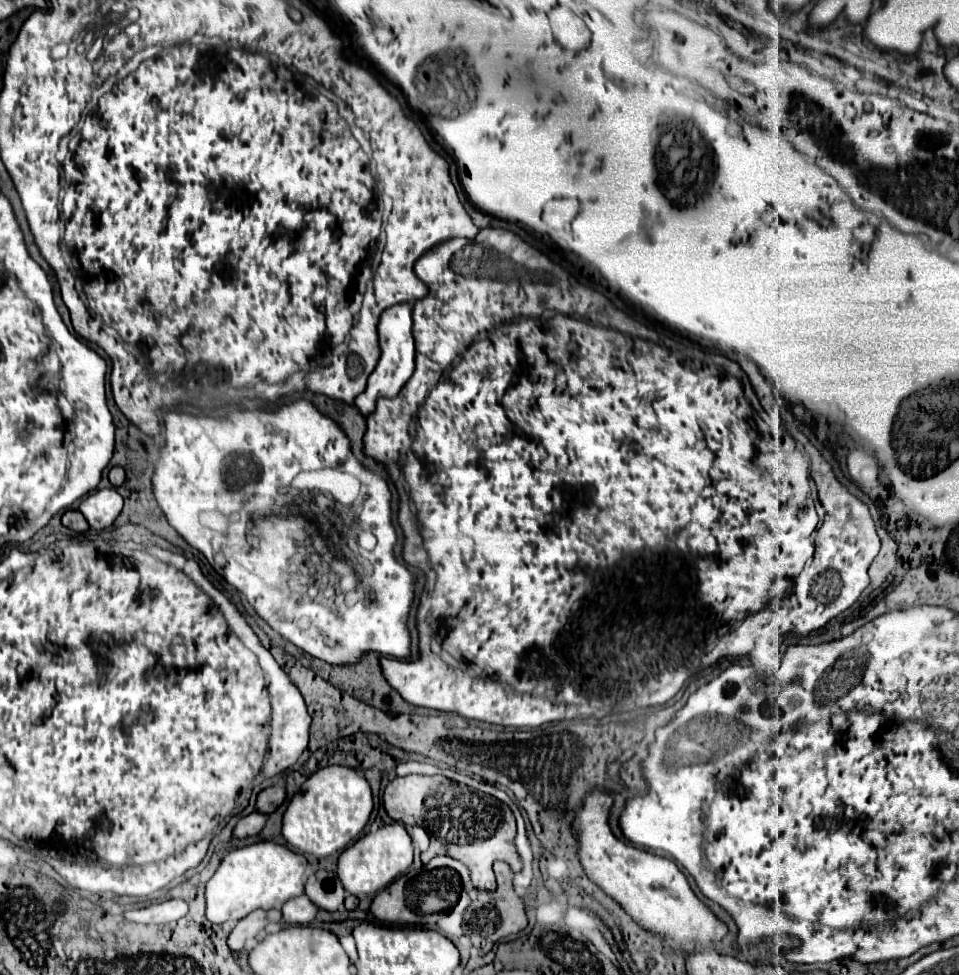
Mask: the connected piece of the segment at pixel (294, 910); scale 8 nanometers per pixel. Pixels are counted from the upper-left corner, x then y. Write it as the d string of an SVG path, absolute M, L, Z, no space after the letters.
M306 894L296 896L294 900L288 900L282 906L282 918L288 924L310 924L314 920L316 912L318 912L318 908L308 900Z

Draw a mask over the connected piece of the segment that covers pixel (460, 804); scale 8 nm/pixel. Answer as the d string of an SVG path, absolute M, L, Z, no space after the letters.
M408 774L396 776L384 790L384 808L388 816L402 824L418 824L438 840L438 854L460 860L470 870L474 888L492 892L496 886L492 864L504 860L514 872L520 872L520 856L514 848L516 820L508 804L490 794L472 790L446 776Z

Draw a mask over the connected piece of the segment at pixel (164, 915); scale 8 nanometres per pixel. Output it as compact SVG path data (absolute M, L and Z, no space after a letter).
M172 898L146 908L130 910L124 914L124 918L132 922L142 922L142 924L168 924L182 918L186 912L188 912L188 904L180 898Z

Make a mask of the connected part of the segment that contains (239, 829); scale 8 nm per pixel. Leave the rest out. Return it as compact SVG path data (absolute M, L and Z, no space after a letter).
M252 812L244 818L240 818L232 830L234 838L248 838L248 836L256 836L266 824L266 816L260 812Z

